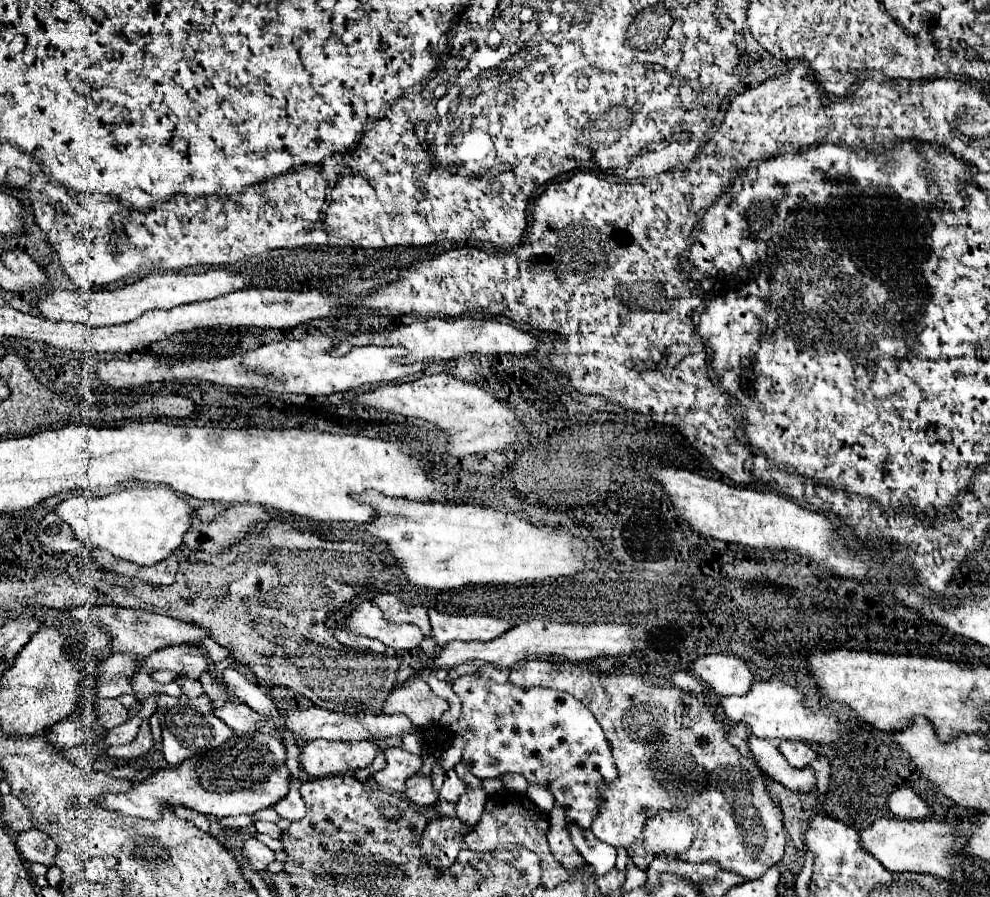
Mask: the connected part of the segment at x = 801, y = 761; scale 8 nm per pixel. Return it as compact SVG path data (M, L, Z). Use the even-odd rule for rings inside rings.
M779 741L779 751L787 759L791 767L809 767L811 761L817 759L813 747L805 745L803 741Z

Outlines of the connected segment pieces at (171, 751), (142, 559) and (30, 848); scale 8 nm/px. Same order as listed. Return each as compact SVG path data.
M165 693L157 695L157 715L163 729L163 755L169 765L179 765L183 759L189 759L191 755L203 753L207 749L213 749L227 741L233 731L213 713L213 703L207 695L199 695L195 699L181 695L181 697L169 697Z
M127 487L105 497L69 497L55 507L51 519L61 519L73 533L91 547L109 551L117 559L137 565L153 565L181 545L191 525L189 503L167 487Z
M39 829L21 831L21 833L17 835L15 845L17 845L17 849L21 851L23 859L27 859L27 861L31 861L31 863L33 863L33 861L35 861L35 863L43 863L43 865L47 865L47 867L53 865L53 857L55 857L57 847L55 847L53 839L51 839L47 833L39 831Z

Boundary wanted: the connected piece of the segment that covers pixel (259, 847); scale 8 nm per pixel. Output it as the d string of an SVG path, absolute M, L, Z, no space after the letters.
M249 837L247 841L243 841L241 853L255 871L263 871L271 861L275 861L275 853L255 837Z

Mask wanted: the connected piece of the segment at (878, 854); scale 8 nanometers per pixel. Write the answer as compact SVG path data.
M877 819L873 825L859 831L861 847L873 855L889 873L929 873L937 877L953 875L953 841L955 827L937 821L903 821L903 819Z

